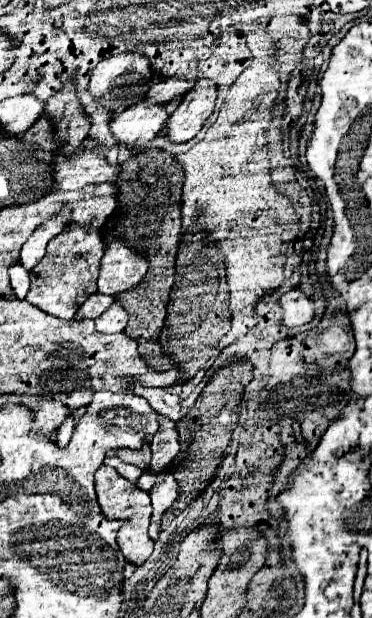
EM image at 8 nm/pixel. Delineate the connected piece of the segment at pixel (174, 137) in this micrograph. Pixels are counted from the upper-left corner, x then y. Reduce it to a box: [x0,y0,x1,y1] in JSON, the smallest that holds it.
[162,79,216,143]

